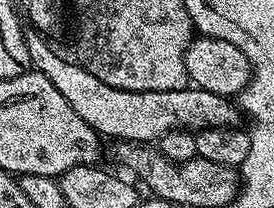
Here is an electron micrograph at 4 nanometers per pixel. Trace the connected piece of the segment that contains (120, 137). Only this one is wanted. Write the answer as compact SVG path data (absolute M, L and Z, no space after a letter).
M35 30L25 31L26 50L30 50L30 62L35 71L41 72L58 89L58 94L70 102L74 114L82 118L92 129L100 133L101 137L108 138L113 136L116 142L131 142L136 146L148 146L153 142L159 141L162 134L170 134L170 130L186 128L189 132L195 134L202 131L203 128L234 128L241 123L242 113L231 99L210 94L210 90L202 90L195 86L179 88L178 90L118 90L114 86L106 86L102 78L94 78L75 59L63 60L54 49L51 48L49 41L41 32Z

